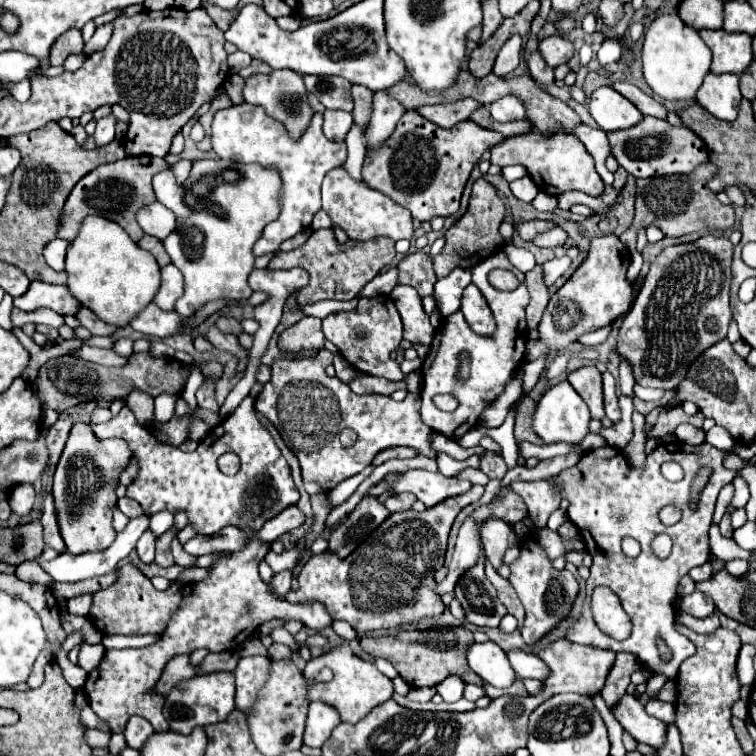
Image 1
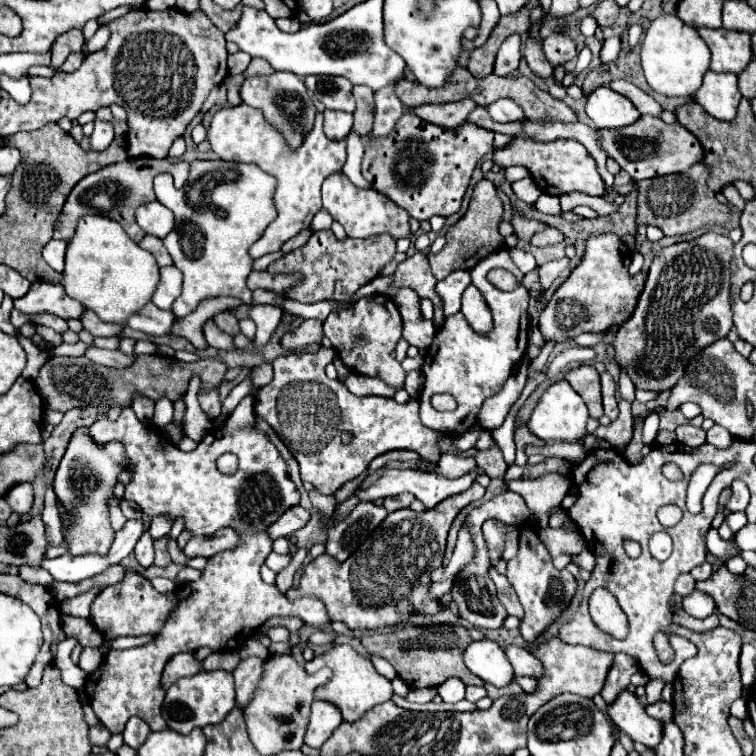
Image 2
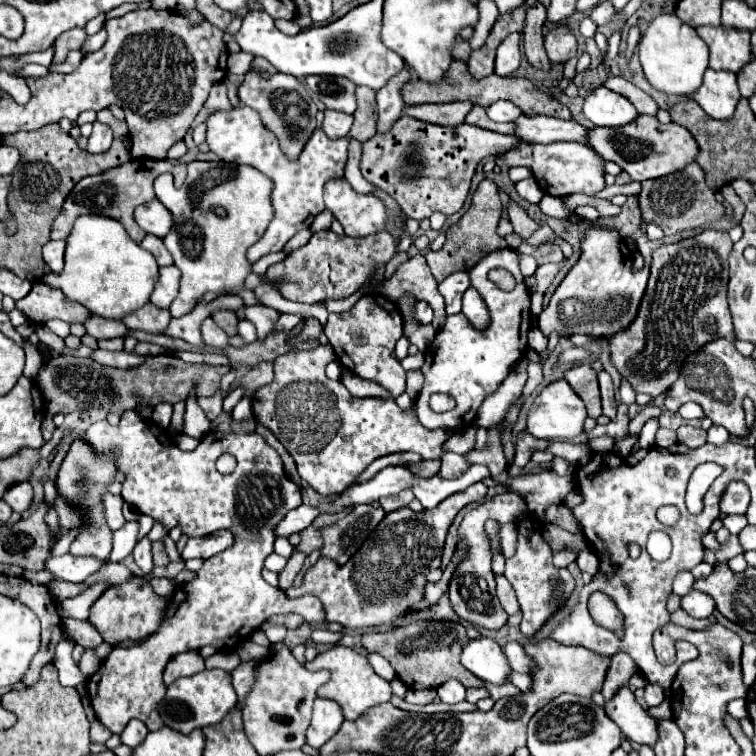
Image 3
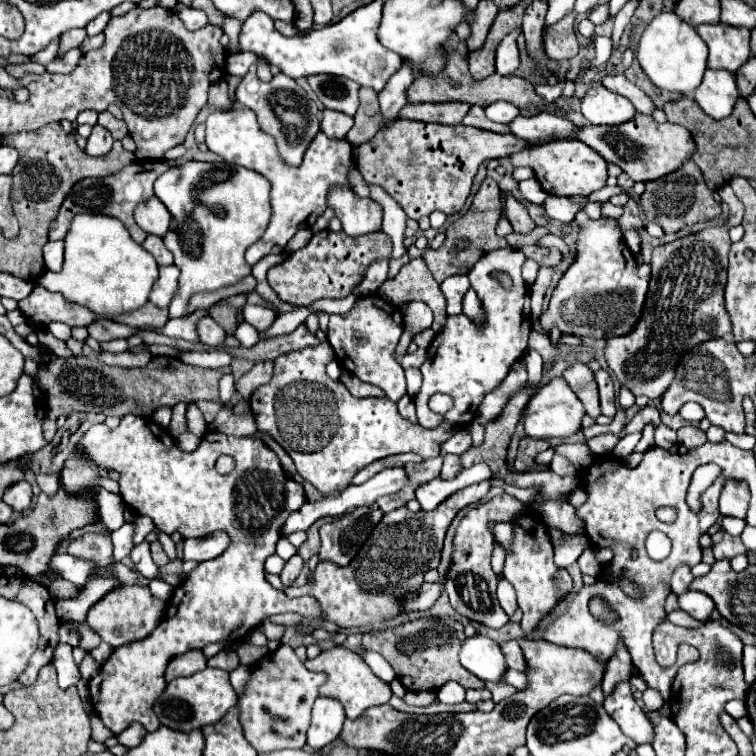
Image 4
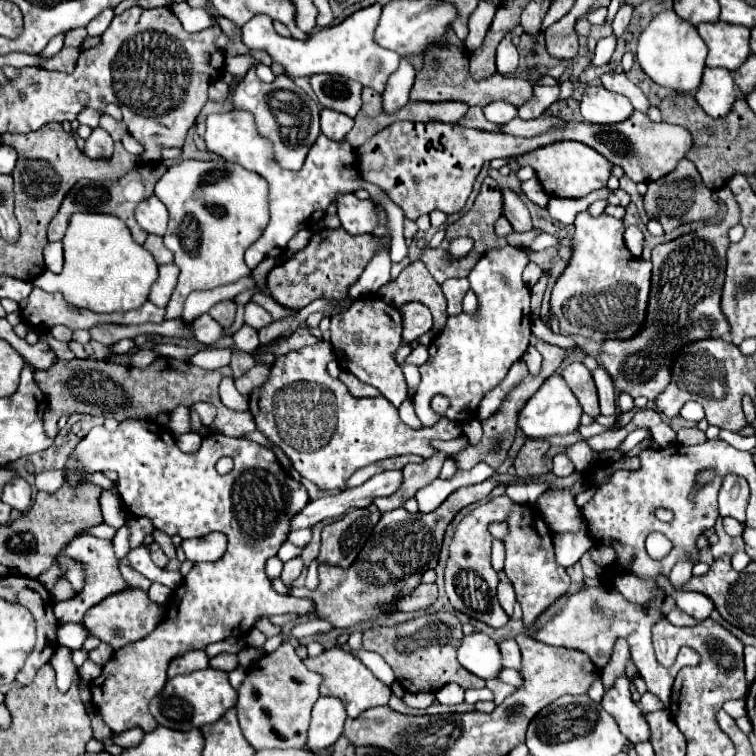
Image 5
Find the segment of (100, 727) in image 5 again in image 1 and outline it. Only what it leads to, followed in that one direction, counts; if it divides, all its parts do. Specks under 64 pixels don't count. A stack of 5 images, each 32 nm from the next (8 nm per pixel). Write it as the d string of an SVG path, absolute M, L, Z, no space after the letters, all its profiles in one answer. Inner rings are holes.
M86 730L84 740L88 742L90 748L106 748L110 742L110 732L100 732L100 730Z

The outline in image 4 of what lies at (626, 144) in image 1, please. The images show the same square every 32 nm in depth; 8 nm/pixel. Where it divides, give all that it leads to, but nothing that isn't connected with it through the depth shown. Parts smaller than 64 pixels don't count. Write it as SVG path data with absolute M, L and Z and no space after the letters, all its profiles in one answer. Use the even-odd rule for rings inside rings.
M636 114L630 122L620 126L582 126L578 132L578 140L594 148L606 162L618 164L634 182L648 182L658 180L676 168L680 168L692 152L696 150L696 142L692 140L690 132L682 126L672 122L658 124L652 116Z

